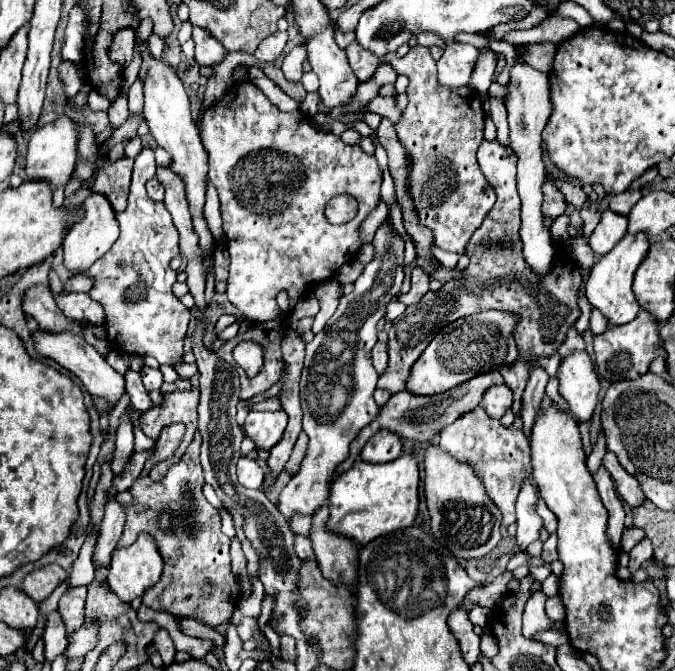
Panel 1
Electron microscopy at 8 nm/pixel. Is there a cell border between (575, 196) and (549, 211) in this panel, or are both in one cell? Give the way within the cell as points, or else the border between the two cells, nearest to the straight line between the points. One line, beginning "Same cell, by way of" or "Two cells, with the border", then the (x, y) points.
Two cells, with the border (554, 180), (556, 187), (560, 189), (560, 191), (564, 194), (567, 204)

